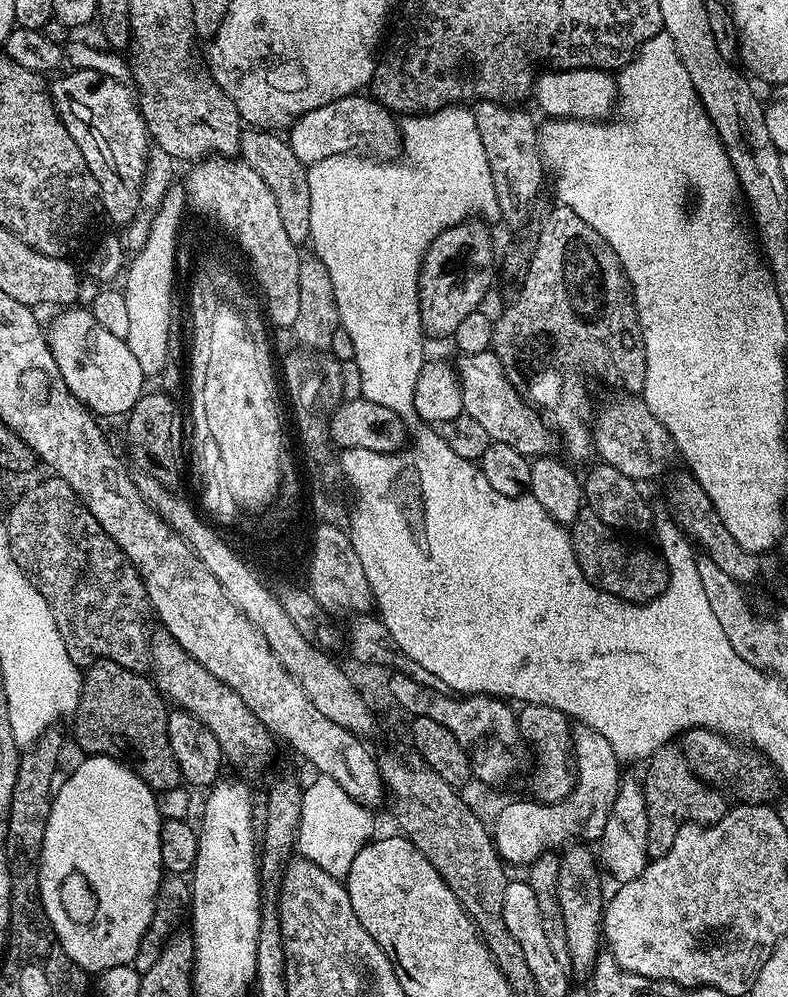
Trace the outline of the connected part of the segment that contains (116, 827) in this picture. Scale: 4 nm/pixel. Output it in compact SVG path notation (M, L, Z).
M115 756L83 757L84 761L64 776L64 784L55 789L46 838L40 855L40 897L50 918L50 926L62 950L89 974L110 970L110 966L132 964L142 942L142 934L154 918L154 902L160 881L166 873L162 866L160 826L162 817L153 792L135 768Z

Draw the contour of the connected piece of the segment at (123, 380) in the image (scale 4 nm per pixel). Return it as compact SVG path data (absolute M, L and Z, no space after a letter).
M72 306L61 316L56 316L52 320L52 325L47 325L46 335L48 337L48 348L54 354L54 362L58 362L58 370L66 382L66 386L74 395L81 400L85 408L97 417L120 416L132 411L132 407L139 402L140 397L146 391L146 377L142 366L138 366L138 358L130 354L130 346L127 340L118 338L94 318L94 314L87 307Z

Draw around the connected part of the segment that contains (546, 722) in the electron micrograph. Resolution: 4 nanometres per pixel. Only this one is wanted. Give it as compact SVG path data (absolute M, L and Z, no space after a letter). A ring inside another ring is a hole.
M524 704L518 712L520 733L534 753L531 795L545 804L564 800L571 794L574 781L574 764L572 753L572 727L570 717L554 706L541 704ZM536 764L536 769L535 768Z

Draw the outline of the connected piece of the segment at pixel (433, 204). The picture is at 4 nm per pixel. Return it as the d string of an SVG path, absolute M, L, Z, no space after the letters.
M449 106L446 108L440 108L437 112L425 112L423 114L412 114L407 117L408 129L405 127L402 132L402 144L406 149L408 147L408 161L405 164L388 164L392 162L385 162L383 159L369 158L364 154L338 154L337 156L331 156L330 158L322 158L322 162L317 164L307 165L308 170L308 186L306 189L306 195L308 195L308 236L312 239L312 248L314 251L315 259L321 260L326 266L326 270L330 270L330 282L334 285L334 298L338 302L338 314L340 315L340 326L346 330L346 333L350 334L350 339L354 342L354 368L360 375L360 392L359 395L363 399L370 402L378 402L382 406L387 406L389 410L394 410L400 416L405 418L413 415L412 407L414 406L414 386L418 382L418 374L422 370L422 366L426 363L426 355L424 356L424 344L426 337L424 335L424 327L422 326L422 318L420 317L420 267L424 261L424 256L428 253L428 247L434 242L434 238L438 238L438 234L442 234L448 228L453 228L456 224L461 224L468 217L475 216L484 220L485 223L494 224L502 218L501 208L498 206L497 199L494 193L494 182L491 181L491 173L489 162L486 159L486 152L483 149L482 138L479 137L478 126L476 120L475 111L468 106Z

